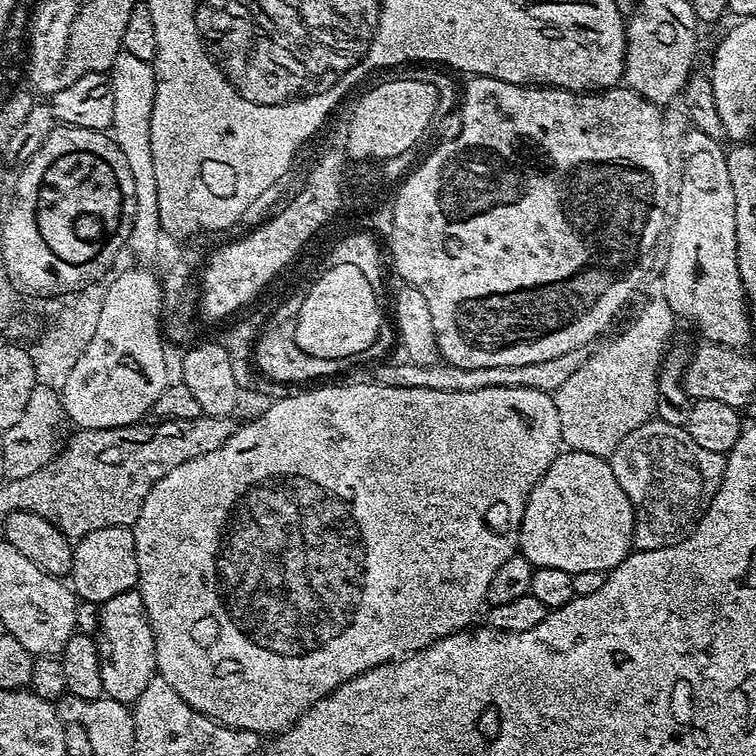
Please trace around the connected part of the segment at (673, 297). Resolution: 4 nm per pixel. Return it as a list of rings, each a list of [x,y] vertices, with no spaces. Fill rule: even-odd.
[[[692,130],[683,137],[682,146],[684,146],[684,177],[680,180],[680,209],[676,212],[676,221],[671,221],[672,233],[670,234],[670,258],[667,259],[662,275],[664,275],[664,288],[662,295],[666,302],[670,302],[670,310],[681,321],[689,320],[698,331],[704,335],[703,339],[709,344],[721,344],[727,348],[743,349],[744,343],[752,336],[752,324],[748,314],[747,301],[744,299],[744,283],[738,274],[738,254],[736,253],[736,215],[734,214],[734,186],[730,186],[730,170],[728,169],[728,158],[726,148],[723,143],[714,137],[708,137],[706,134]]]

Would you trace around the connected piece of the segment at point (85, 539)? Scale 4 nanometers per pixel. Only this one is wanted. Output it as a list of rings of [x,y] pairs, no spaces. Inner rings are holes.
[[[131,527],[103,528],[81,536],[72,549],[70,587],[81,601],[103,606],[114,594],[131,592],[139,585],[138,554]]]

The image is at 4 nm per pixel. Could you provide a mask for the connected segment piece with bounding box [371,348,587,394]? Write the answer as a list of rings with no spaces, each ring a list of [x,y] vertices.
[[[583,348],[572,350],[567,354],[560,354],[549,361],[534,362],[527,366],[518,367],[456,367],[453,364],[437,362],[435,364],[416,364],[401,360],[398,364],[382,364],[375,368],[371,379],[373,383],[394,386],[396,389],[432,389],[447,392],[465,392],[507,386],[508,388],[540,389],[549,394],[555,393],[562,384],[574,374],[578,366],[585,361],[587,351]]]

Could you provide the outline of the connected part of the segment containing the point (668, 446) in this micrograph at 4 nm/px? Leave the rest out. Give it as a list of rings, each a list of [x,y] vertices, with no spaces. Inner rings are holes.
[[[655,418],[626,434],[612,451],[610,463],[618,486],[632,503],[632,543],[642,552],[674,546],[694,531],[728,465],[725,453],[698,446],[687,427],[670,426]]]

